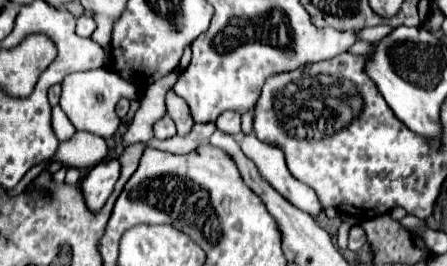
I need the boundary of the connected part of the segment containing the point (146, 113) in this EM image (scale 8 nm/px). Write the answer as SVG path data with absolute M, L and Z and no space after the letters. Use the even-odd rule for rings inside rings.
M172 71L165 77L157 80L144 92L140 100L140 108L136 110L128 132L122 136L122 142L116 144L110 150L108 160L114 160L122 154L124 146L134 144L134 142L150 142L154 138L154 122L166 116L165 96L168 90L175 85L178 80L177 71Z

